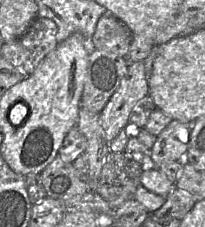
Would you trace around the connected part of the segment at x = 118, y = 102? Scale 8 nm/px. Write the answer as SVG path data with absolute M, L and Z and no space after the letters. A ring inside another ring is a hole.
M144 62L129 63L118 89L100 113L100 123L108 142L127 126L133 108L147 95L149 95L149 76Z

